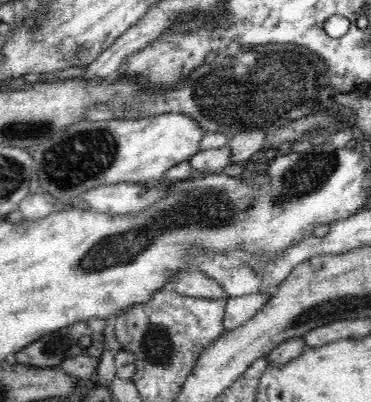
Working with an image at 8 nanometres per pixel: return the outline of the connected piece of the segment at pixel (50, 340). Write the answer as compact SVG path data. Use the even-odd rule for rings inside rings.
M76 322L62 330L46 333L16 354L20 364L34 367L57 367L61 360L74 356L100 358L103 353L102 335L92 331L87 322Z

